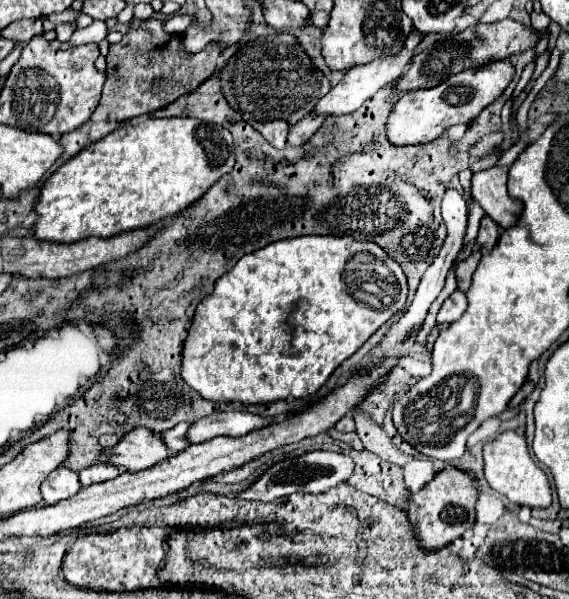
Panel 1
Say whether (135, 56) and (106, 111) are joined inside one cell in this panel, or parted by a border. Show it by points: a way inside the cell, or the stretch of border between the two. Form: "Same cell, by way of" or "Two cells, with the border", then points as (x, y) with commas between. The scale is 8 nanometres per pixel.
Same cell, by way of (131, 86)

